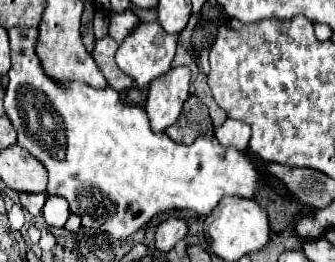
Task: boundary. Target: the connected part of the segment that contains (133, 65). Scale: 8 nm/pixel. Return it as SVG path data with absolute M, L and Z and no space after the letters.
M141 22L131 34L125 36L125 40L119 44L117 50L117 64L123 72L135 78L135 86L145 88L149 82L167 70L171 70L171 62L177 48L177 34L167 34L163 28L159 28L157 22Z

